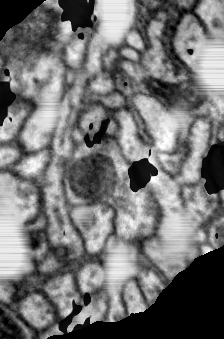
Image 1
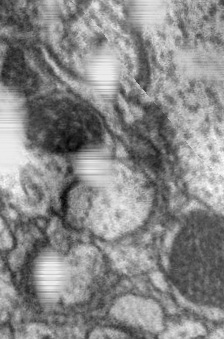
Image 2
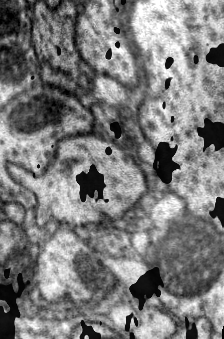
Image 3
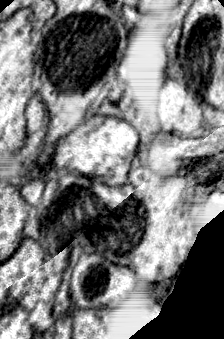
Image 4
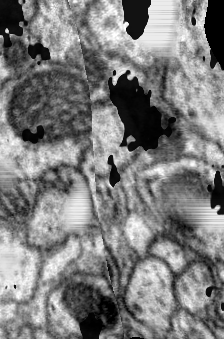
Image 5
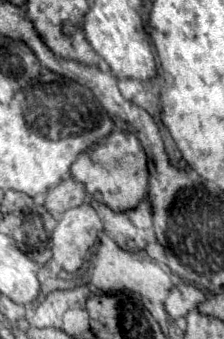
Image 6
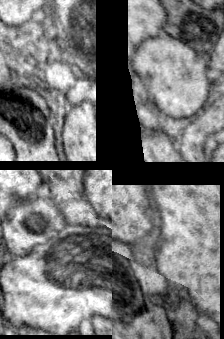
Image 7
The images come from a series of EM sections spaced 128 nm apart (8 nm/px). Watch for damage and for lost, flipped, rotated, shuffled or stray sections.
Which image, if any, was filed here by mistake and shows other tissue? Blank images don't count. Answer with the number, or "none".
1

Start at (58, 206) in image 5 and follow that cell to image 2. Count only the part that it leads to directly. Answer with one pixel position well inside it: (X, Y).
(80, 273)

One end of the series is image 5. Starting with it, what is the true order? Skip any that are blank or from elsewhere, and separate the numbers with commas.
5, 7, 4, 6, 2, 3

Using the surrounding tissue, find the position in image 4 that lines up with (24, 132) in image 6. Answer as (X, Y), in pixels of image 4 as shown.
(148, 237)

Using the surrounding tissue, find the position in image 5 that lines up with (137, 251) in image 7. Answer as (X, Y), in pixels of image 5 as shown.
(141, 72)

